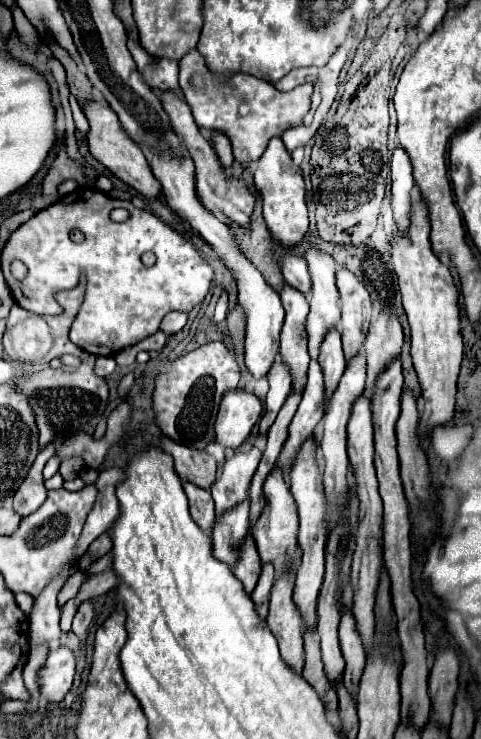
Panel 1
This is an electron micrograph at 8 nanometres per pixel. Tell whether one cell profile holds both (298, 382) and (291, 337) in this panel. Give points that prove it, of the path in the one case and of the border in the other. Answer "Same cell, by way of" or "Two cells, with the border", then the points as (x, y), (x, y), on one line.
Same cell, by way of (292, 360)

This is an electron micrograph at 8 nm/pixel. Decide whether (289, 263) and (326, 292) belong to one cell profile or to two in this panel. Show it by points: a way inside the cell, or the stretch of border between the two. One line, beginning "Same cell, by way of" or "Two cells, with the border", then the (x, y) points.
Two cells, with the border (305, 258), (312, 281), (311, 292), (306, 296)

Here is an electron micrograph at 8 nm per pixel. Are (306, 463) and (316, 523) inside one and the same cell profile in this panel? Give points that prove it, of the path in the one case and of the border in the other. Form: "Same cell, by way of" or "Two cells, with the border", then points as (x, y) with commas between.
Same cell, by way of (300, 476), (315, 521)

